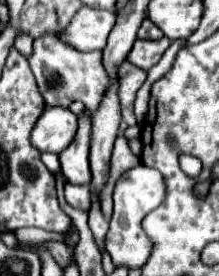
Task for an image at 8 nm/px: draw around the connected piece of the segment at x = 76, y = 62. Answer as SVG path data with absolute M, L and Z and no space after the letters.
M46 34L38 40L34 40L34 52L30 56L30 68L36 76L38 90L44 98L46 106L70 106L74 100L80 100L90 112L98 110L98 102L102 102L102 94L110 88L110 76L106 74L106 68L102 66L102 52L78 52L68 44L60 42L58 34Z

